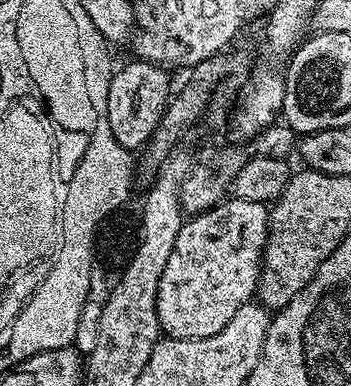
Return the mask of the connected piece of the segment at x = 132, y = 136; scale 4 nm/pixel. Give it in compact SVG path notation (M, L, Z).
M130 59L123 69L113 70L108 95L104 99L104 116L112 127L116 143L131 151L138 151L150 140L172 96L170 77L166 73L169 72L163 66L141 59Z

